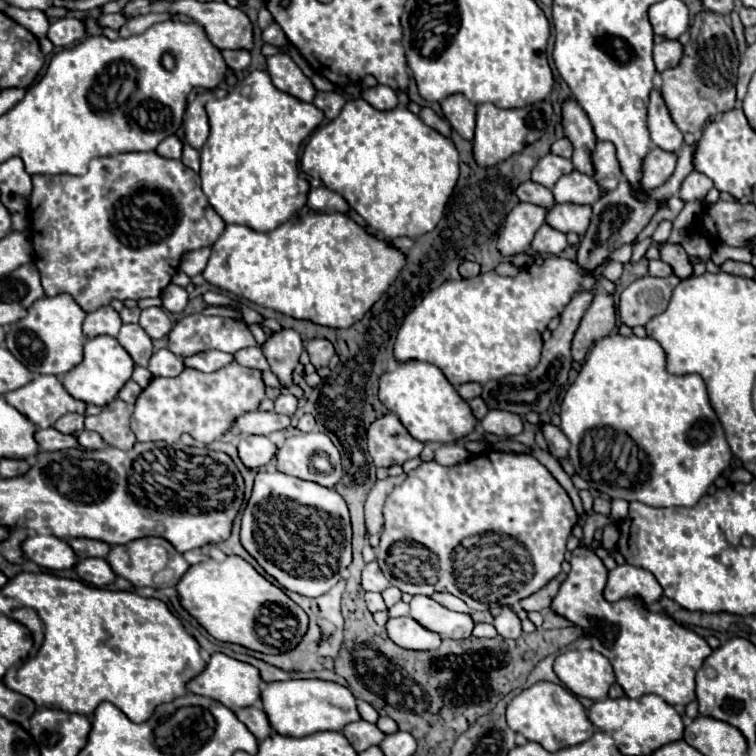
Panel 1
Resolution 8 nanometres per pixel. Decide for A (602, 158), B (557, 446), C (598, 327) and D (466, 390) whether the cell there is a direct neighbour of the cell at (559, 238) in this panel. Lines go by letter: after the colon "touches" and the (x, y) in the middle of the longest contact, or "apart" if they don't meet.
A: apart
B: apart
C: apart
D: apart

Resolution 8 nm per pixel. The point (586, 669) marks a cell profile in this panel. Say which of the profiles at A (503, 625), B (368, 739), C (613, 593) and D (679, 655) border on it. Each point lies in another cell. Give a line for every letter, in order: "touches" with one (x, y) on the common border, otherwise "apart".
A: apart
B: apart
C: apart
D: touches (607, 659)

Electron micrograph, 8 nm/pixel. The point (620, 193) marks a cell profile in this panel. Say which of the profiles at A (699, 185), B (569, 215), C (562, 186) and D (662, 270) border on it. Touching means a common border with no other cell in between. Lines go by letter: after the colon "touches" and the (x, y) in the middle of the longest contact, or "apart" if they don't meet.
A: touches (682, 181)
B: touches (588, 221)
C: touches (596, 199)
D: apart

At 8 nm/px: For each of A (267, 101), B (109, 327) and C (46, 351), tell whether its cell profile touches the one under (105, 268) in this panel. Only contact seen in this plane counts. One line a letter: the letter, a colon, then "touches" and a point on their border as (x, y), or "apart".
A: touches (209, 202)
B: touches (97, 308)
C: touches (71, 297)

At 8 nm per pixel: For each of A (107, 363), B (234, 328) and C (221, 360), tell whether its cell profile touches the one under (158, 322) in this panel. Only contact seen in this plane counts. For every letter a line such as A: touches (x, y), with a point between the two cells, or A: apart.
A: apart
B: touches (169, 330)
C: apart

